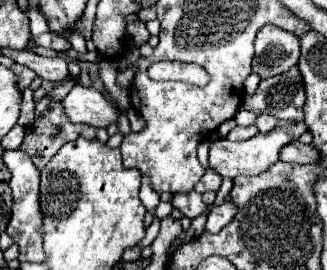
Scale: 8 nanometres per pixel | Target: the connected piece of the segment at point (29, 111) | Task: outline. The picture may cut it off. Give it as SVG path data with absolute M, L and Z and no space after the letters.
M25 90L23 92L23 104L21 104L21 116L19 116L19 124L27 126L33 122L33 110L35 110L35 102L33 102L33 92Z

